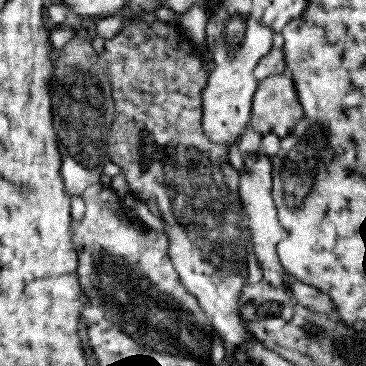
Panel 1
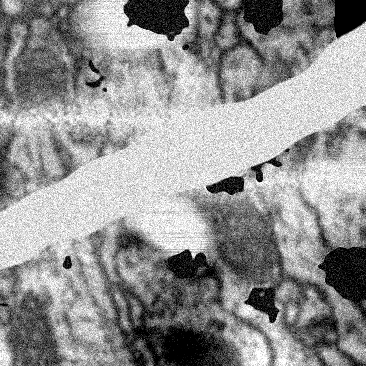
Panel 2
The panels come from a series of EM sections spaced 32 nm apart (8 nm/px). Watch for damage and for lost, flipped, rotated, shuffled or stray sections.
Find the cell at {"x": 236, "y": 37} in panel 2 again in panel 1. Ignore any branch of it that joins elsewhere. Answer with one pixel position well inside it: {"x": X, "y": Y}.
{"x": 274, "y": 64}

